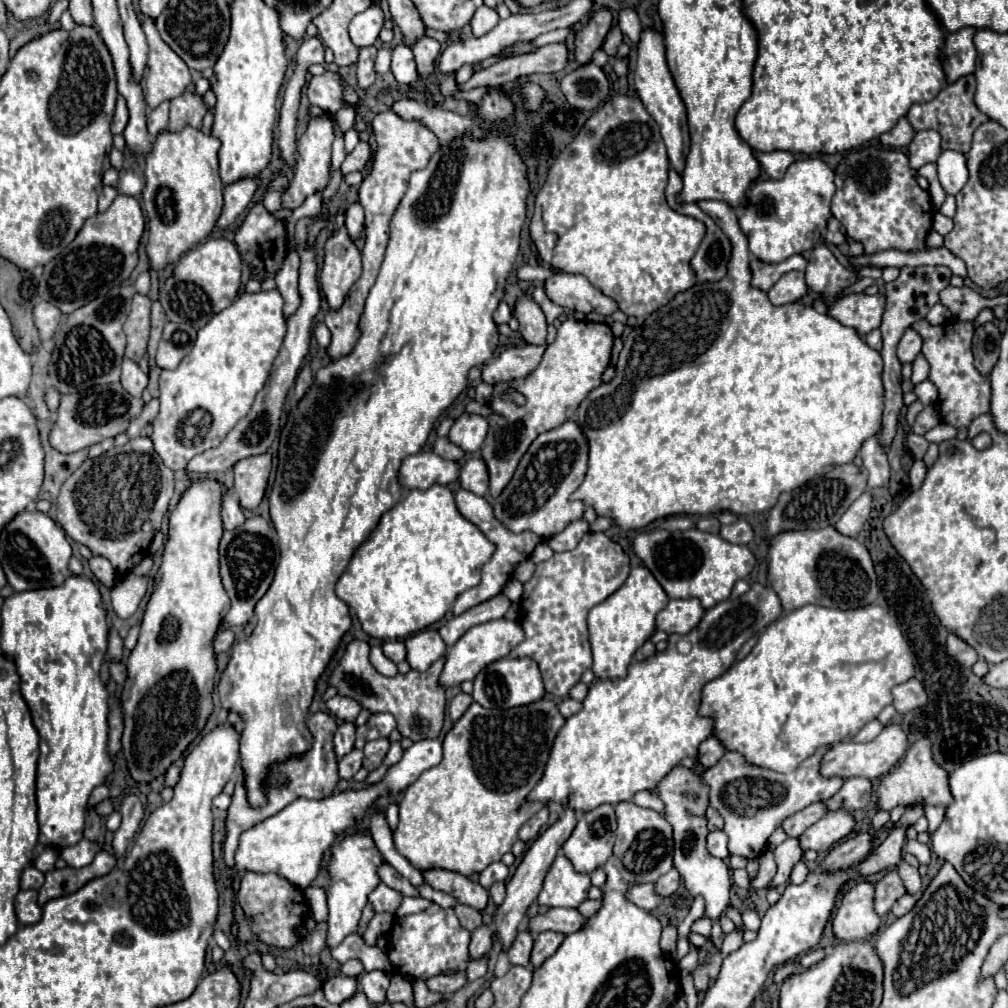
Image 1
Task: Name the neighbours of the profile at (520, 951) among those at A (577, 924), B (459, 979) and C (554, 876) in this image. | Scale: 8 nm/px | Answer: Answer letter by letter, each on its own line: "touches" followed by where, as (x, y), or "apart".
A: touches (529, 930)
B: apart
C: apart

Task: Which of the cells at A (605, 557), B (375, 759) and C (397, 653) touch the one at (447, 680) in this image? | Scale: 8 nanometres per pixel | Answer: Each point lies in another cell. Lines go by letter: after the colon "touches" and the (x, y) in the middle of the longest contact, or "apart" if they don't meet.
A: touches (520, 641)
B: apart
C: apart

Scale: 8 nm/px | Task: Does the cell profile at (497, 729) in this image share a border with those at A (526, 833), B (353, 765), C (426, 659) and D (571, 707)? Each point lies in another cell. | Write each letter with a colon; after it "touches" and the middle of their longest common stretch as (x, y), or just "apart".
A: touches (526, 821)
B: apart
C: apart
D: touches (559, 711)

